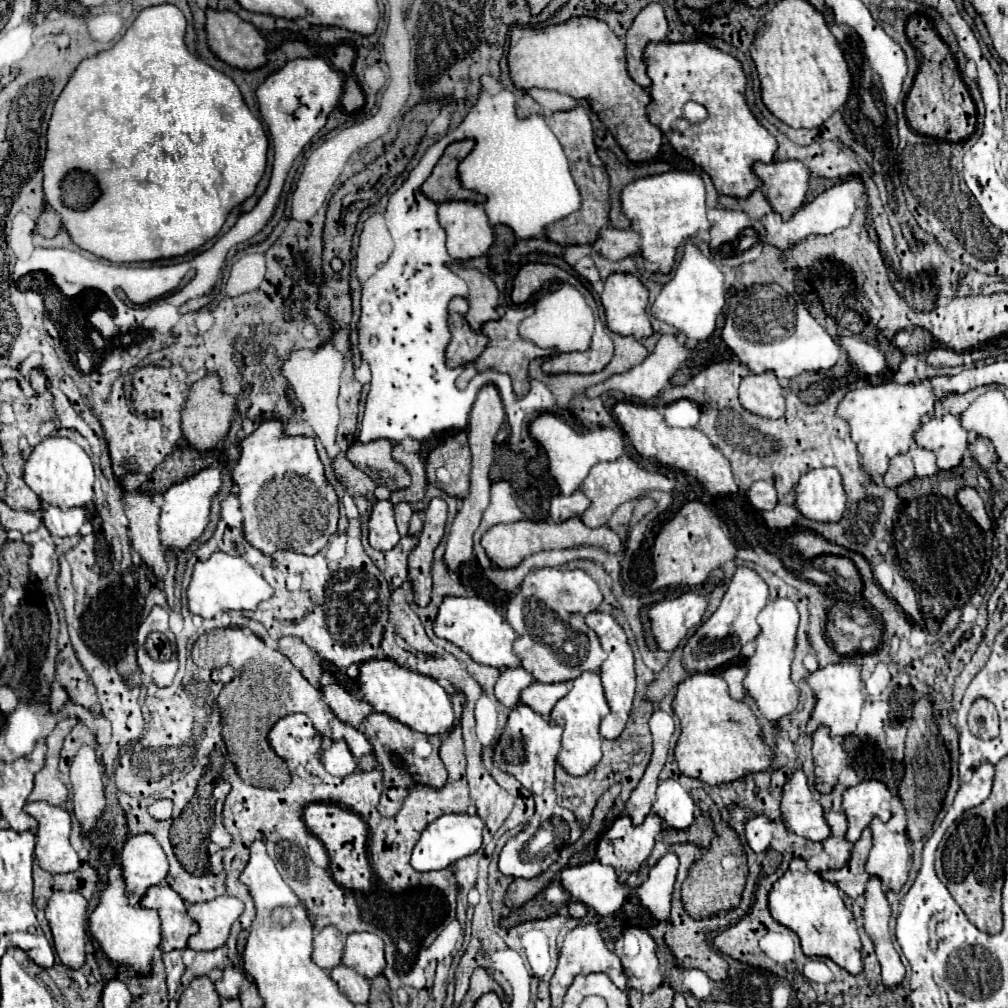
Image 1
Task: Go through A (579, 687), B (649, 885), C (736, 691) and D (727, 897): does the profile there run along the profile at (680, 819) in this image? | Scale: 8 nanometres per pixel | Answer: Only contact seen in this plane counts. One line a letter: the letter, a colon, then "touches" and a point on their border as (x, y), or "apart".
A: apart
B: apart
C: apart
D: touches (693, 802)

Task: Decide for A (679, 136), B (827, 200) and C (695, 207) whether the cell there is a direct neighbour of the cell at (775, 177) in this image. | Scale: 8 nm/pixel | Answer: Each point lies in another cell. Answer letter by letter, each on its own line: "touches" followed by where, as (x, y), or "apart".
A: touches (755, 173)
B: touches (790, 217)
C: apart

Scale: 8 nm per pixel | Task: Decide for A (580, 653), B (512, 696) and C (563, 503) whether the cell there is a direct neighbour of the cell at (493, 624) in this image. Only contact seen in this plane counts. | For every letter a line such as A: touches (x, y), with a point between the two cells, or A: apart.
A: touches (515, 640)
B: touches (511, 667)
C: apart

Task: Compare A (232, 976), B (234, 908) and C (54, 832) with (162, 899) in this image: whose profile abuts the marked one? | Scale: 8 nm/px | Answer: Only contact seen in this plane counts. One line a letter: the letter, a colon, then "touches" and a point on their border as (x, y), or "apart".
A: apart
B: touches (195, 921)
C: apart

